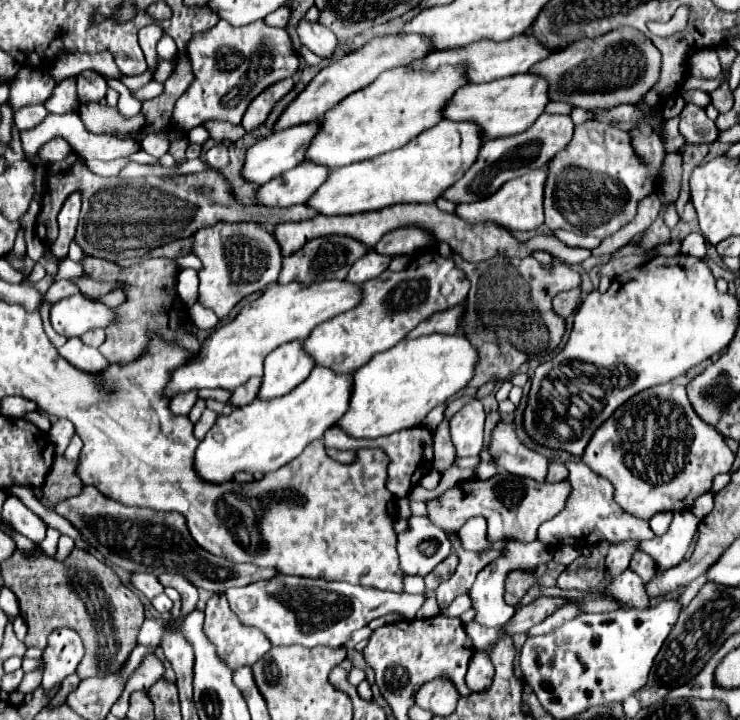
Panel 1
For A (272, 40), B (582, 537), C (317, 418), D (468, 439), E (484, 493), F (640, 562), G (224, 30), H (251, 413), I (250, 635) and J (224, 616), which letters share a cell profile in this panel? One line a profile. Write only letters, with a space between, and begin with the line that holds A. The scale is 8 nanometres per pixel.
A G
B
C H
D
E
F
I J

